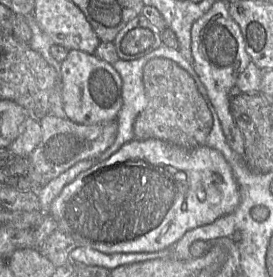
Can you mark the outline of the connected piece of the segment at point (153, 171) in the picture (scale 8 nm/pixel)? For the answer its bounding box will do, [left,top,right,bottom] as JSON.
[47,139,240,254]

